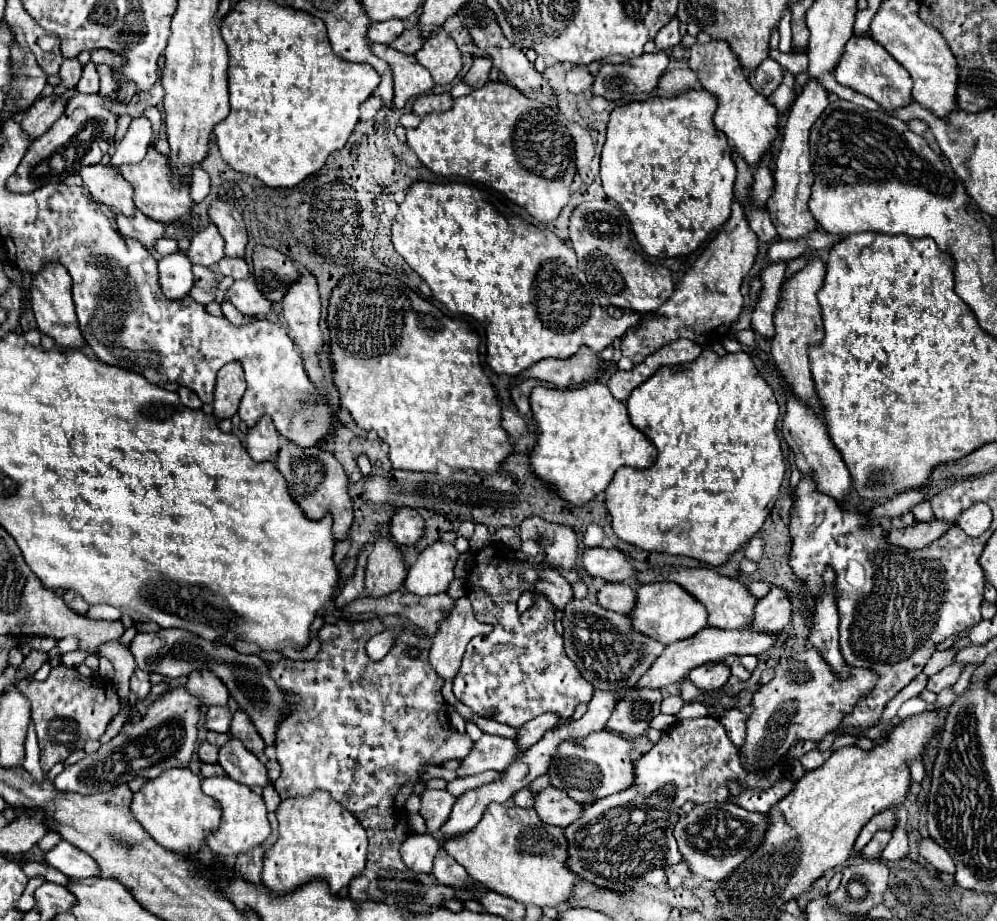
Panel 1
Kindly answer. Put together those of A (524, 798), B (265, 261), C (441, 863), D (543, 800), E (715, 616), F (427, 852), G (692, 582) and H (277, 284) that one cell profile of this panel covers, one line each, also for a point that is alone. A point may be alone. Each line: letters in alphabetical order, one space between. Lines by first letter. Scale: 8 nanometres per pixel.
A
B H
C
D
E G
F

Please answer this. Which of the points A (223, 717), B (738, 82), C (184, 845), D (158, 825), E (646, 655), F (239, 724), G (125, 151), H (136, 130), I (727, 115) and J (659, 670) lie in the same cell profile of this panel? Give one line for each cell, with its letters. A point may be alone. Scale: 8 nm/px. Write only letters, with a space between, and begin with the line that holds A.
A
B I
C D
E
F
G H
J

